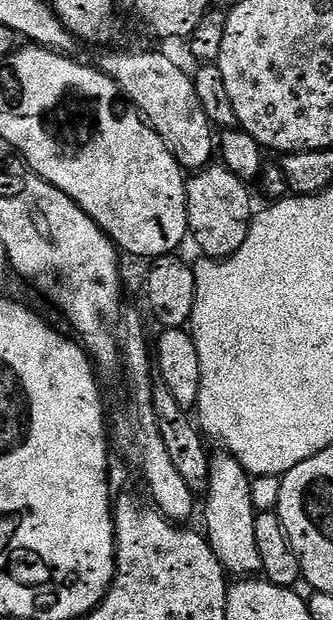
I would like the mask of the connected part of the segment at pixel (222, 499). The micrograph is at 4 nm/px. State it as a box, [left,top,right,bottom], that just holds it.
[203,452,262,576]

